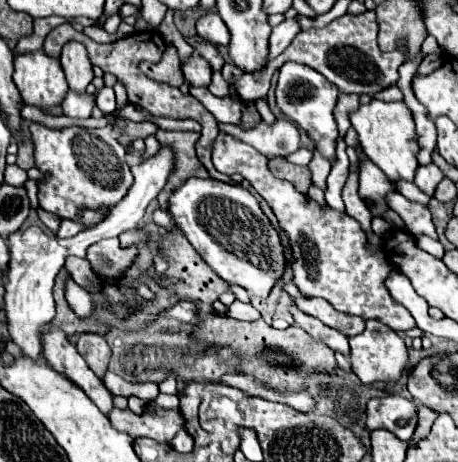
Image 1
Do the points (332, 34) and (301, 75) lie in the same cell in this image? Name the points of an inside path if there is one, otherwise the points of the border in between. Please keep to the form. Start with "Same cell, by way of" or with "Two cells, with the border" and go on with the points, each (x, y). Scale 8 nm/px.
Two cells, with the border (280, 69), (289, 61), (311, 66), (320, 74), (323, 74), (332, 84), (335, 84), (341, 93)

